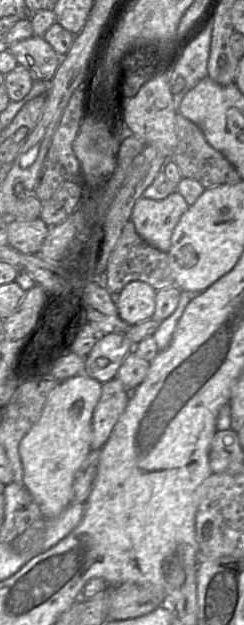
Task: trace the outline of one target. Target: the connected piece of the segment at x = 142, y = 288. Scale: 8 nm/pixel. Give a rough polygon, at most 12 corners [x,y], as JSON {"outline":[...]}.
{"outline":[[132,281],[118,294],[129,326],[151,319],[156,290]]}

